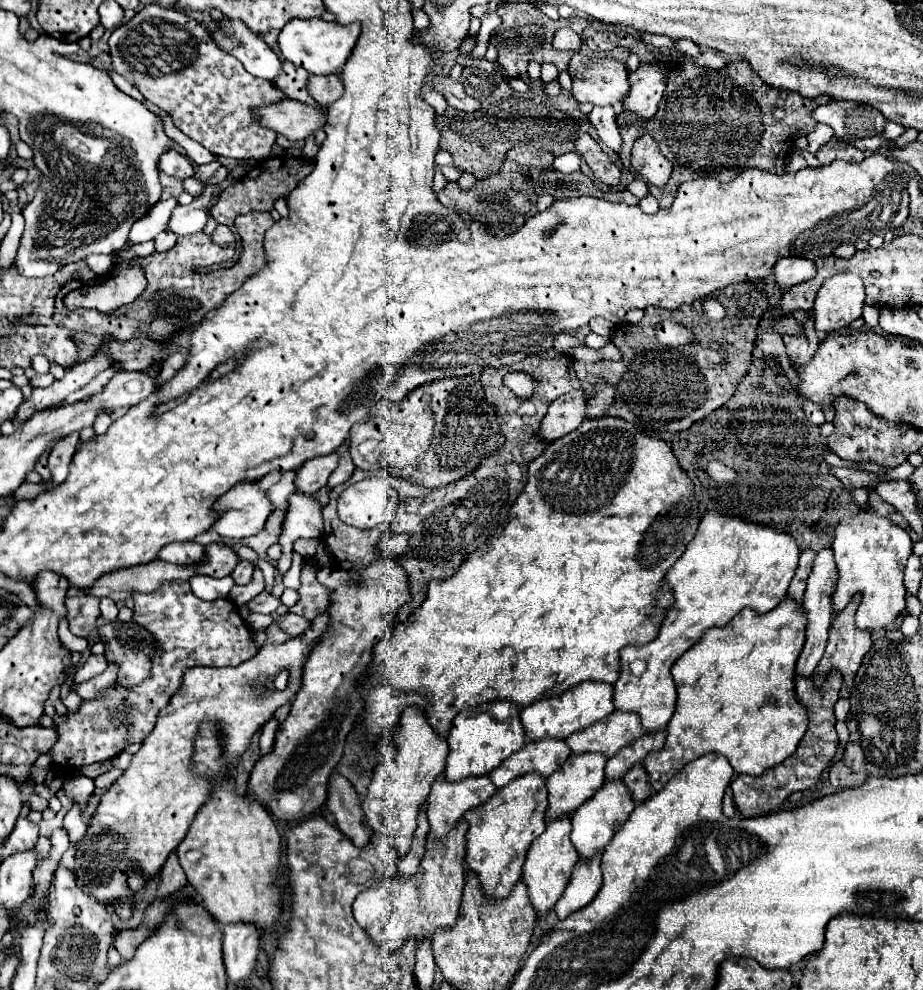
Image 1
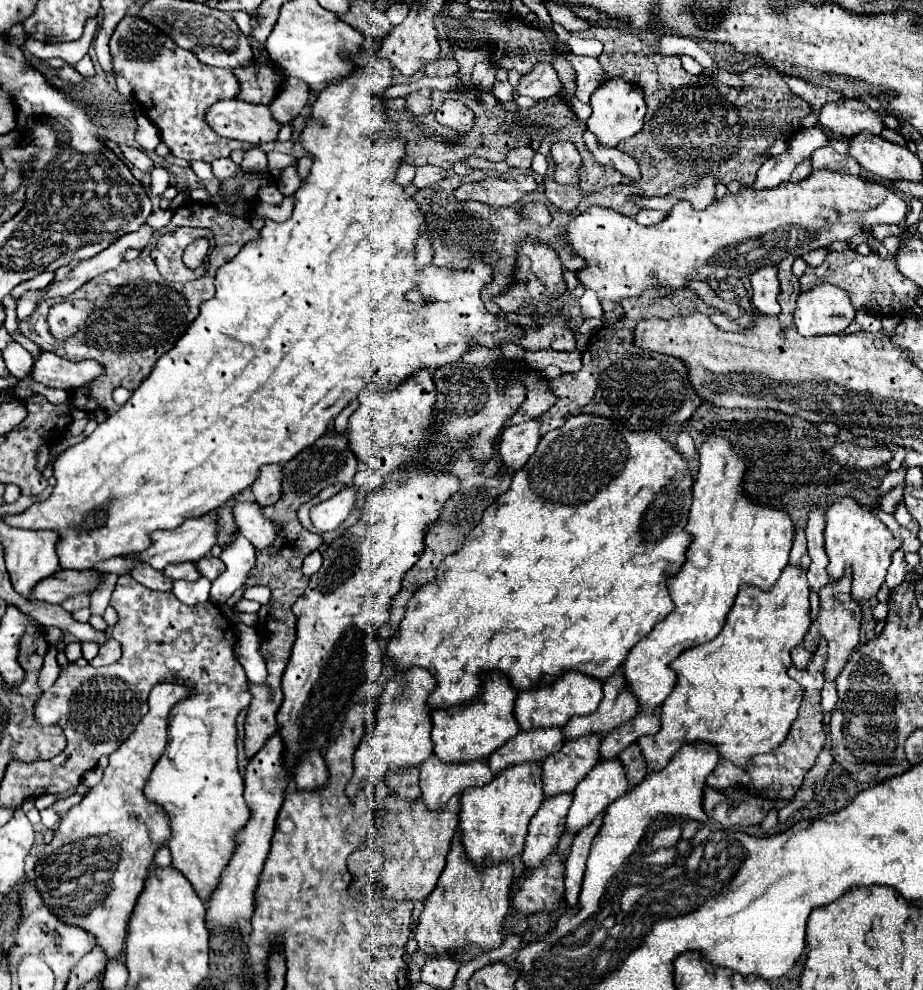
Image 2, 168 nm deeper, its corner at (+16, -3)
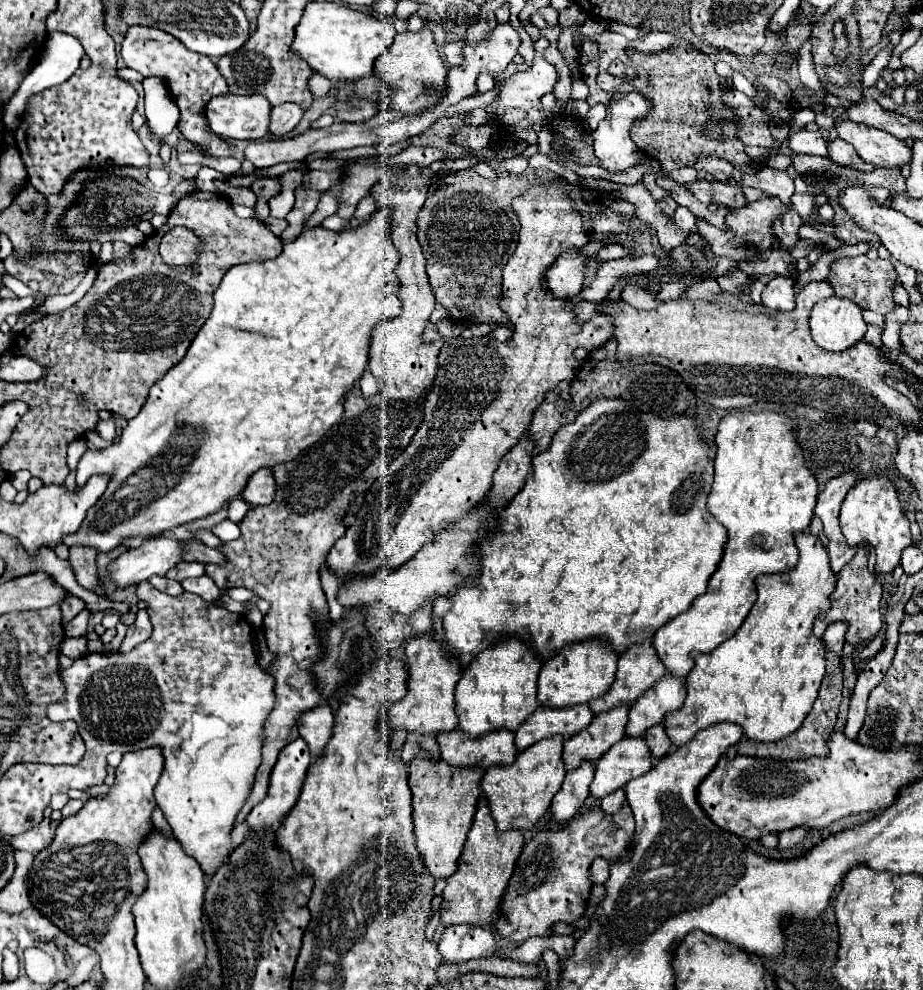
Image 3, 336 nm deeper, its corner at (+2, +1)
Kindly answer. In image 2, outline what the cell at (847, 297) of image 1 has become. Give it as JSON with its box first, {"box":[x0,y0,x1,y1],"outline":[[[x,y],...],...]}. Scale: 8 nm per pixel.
{"box":[794,284,856,336],"outline":[[[820,284],[800,294],[794,322],[802,336],[840,334],[852,322],[854,314],[856,310],[844,290],[832,284]]]}

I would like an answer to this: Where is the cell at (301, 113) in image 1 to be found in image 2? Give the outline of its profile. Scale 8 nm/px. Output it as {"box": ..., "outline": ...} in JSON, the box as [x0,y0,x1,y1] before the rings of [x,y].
{"box":[206,98,282,144],"outline":[[[240,98],[214,104],[206,112],[206,122],[224,138],[262,144],[278,140],[282,124],[272,118],[270,106],[250,104]]]}

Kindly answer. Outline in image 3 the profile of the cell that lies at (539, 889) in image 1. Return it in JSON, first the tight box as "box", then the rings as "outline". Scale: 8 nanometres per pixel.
{"box":[550,762,594,824],"outline":[[[582,762],[578,770],[566,772],[562,788],[558,790],[550,806],[552,818],[558,820],[558,824],[566,824],[570,818],[574,818],[574,814],[578,814],[578,810],[582,808],[582,804],[590,794],[588,786],[592,782],[592,776],[594,776],[594,762]]]}

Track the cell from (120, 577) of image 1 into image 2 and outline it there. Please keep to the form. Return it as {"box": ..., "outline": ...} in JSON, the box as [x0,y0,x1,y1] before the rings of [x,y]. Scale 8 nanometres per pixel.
{"box":[34,570,102,604],"outline":[[[62,570],[44,578],[34,588],[34,598],[50,604],[62,604],[66,598],[76,594],[92,594],[102,582],[102,574],[96,570]]]}

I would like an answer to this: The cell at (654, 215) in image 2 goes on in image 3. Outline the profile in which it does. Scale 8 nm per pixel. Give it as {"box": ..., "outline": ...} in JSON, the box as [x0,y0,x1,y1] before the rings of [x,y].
{"box":[674,206,698,234],"outline":[[[682,206],[676,208],[676,212],[674,212],[674,224],[676,224],[678,228],[698,234],[696,222],[698,222],[698,220],[696,220],[696,216],[694,216],[690,210],[686,210],[686,208],[682,208]]]}

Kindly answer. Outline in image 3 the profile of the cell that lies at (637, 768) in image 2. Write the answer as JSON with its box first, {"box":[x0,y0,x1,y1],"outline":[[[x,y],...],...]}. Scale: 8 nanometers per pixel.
{"box":[644,722,672,758],"outline":[[[662,722],[658,726],[652,726],[650,730],[646,730],[644,738],[646,738],[646,742],[648,742],[648,746],[650,746],[650,750],[656,758],[662,758],[672,746],[670,738],[666,736],[666,728],[664,728]]]}

